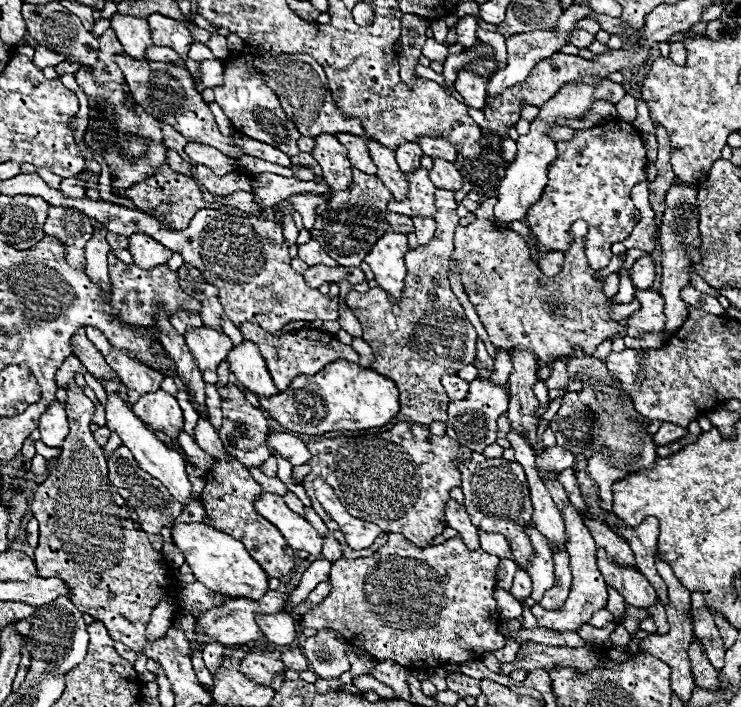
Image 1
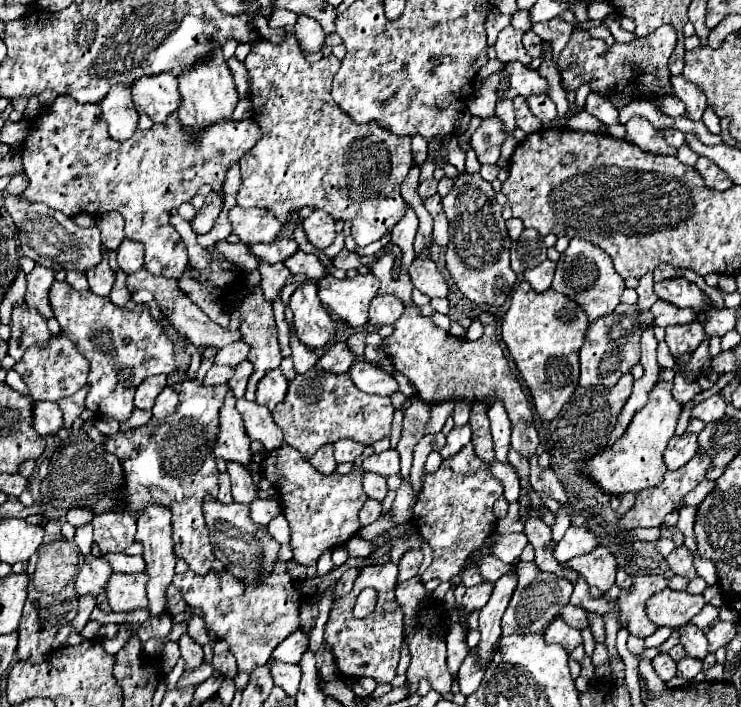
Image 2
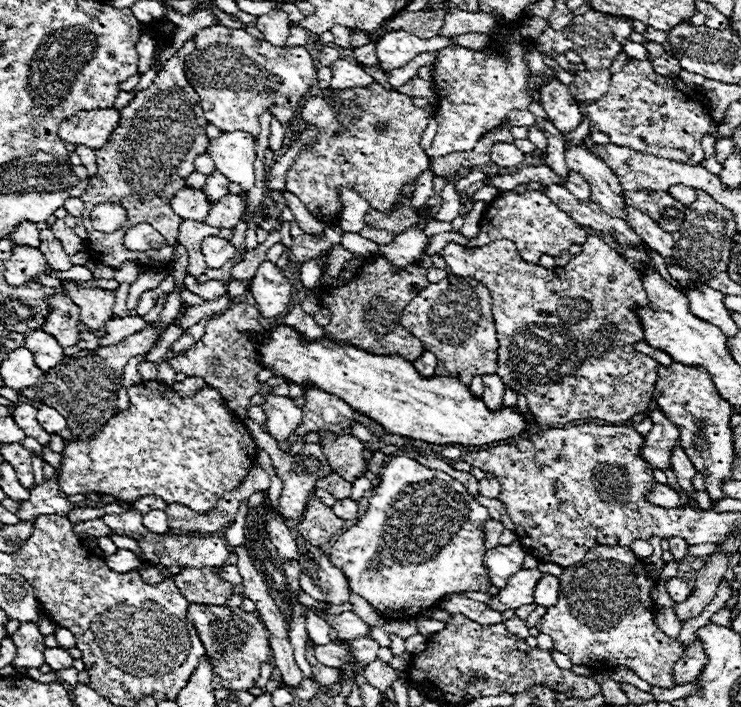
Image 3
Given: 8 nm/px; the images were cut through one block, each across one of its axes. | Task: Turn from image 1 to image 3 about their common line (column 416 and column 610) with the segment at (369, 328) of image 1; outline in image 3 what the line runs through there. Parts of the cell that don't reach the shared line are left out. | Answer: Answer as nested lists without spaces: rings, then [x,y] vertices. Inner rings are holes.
[[[588,234],[580,254],[572,256],[564,268],[554,266],[550,270],[526,262],[514,242],[506,238],[470,252],[456,242],[448,242],[440,254],[454,276],[474,276],[490,290],[498,334],[496,374],[506,388],[526,396],[528,408],[538,424],[556,426],[590,418],[622,424],[648,408],[658,378],[658,364],[638,354],[634,344],[644,340],[644,328],[636,314],[636,306],[648,306],[650,302],[638,272],[602,238]]]

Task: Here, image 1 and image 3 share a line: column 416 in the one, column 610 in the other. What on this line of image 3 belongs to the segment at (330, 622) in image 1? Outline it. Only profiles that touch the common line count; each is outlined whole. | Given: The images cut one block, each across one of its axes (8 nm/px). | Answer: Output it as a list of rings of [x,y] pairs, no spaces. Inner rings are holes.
[[[598,546],[584,560],[564,568],[560,576],[558,604],[546,608],[538,630],[548,634],[554,646],[574,664],[596,670],[626,666],[638,678],[658,688],[674,688],[672,668],[684,650],[676,639],[666,636],[654,624],[654,600],[650,598],[656,582],[650,578],[642,560],[626,548]]]

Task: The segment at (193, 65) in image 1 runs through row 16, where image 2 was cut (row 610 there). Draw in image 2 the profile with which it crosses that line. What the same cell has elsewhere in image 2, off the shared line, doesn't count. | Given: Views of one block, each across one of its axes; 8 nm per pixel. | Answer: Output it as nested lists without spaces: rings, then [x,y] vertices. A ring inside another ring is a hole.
[[[150,506],[140,518],[138,518],[138,532],[134,536],[134,542],[140,542],[144,546],[142,558],[146,562],[146,574],[148,574],[148,584],[146,584],[146,596],[150,600],[148,612],[152,618],[160,618],[168,614],[168,600],[166,600],[166,588],[172,584],[174,578],[174,566],[176,566],[176,556],[172,554],[172,524],[170,524],[170,514],[164,510],[164,506]]]

